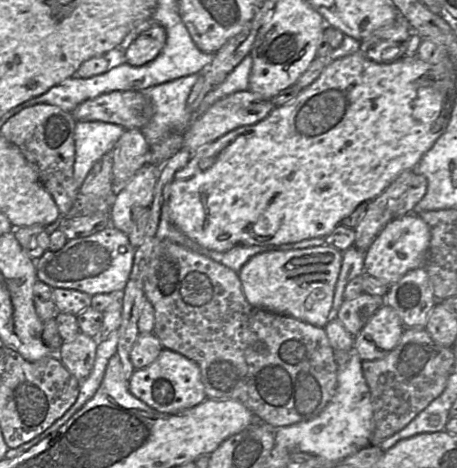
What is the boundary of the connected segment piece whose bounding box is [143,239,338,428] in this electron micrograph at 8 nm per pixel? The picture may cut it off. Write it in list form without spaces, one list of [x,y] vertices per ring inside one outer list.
[[[164,239],[149,258],[143,285],[154,308],[153,333],[164,348],[198,364],[207,398],[238,401],[262,422],[279,428],[316,418],[335,395],[338,366],[324,327],[253,307],[244,296],[238,273],[230,268]]]

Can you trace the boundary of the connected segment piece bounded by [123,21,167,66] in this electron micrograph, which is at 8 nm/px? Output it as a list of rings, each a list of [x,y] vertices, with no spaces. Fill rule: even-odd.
[[[151,21],[151,26],[125,49],[125,62],[132,66],[142,66],[154,60],[166,43],[165,28]]]

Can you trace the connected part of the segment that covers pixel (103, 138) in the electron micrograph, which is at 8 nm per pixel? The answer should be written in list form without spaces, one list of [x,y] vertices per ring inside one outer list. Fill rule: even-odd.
[[[79,121],[75,124],[74,180],[80,189],[94,164],[106,153],[112,152],[125,128],[101,121]]]

